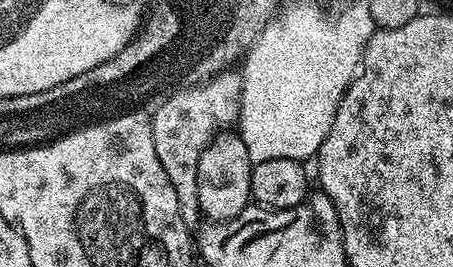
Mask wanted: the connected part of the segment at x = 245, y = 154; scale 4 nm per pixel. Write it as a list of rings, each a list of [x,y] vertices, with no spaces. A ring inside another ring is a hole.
[[[220,132],[201,152],[201,160],[197,164],[197,200],[199,201],[200,215],[207,222],[228,222],[246,210],[252,201],[251,196],[251,167],[253,163],[249,156],[249,148],[245,148],[242,138],[235,132]]]

